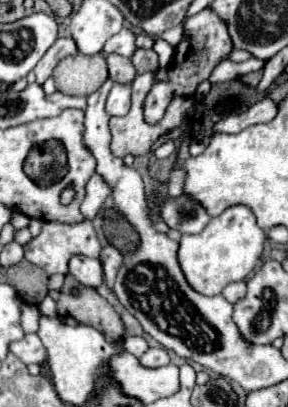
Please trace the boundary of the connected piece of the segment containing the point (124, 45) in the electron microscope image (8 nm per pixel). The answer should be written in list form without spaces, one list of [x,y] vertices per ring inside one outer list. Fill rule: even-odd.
[[[123,28],[119,34],[115,34],[107,44],[105,44],[105,54],[121,54],[121,56],[127,56],[131,58],[137,50],[137,44],[135,44],[135,38],[137,34],[131,30],[131,28]]]

